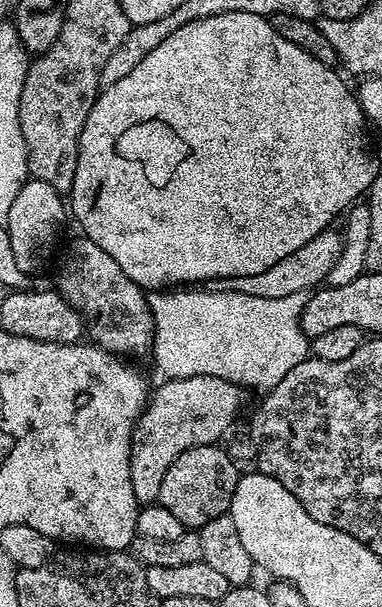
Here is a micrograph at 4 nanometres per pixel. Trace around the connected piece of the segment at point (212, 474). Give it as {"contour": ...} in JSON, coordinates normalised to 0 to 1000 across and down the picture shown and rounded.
{"contour":[[[537,731],[482,741],[440,774],[429,774],[429,794],[419,794],[411,829],[448,843],[492,873],[531,870],[555,853],[576,853],[602,842],[607,814],[618,814],[628,773],[613,758],[571,731]]]}

